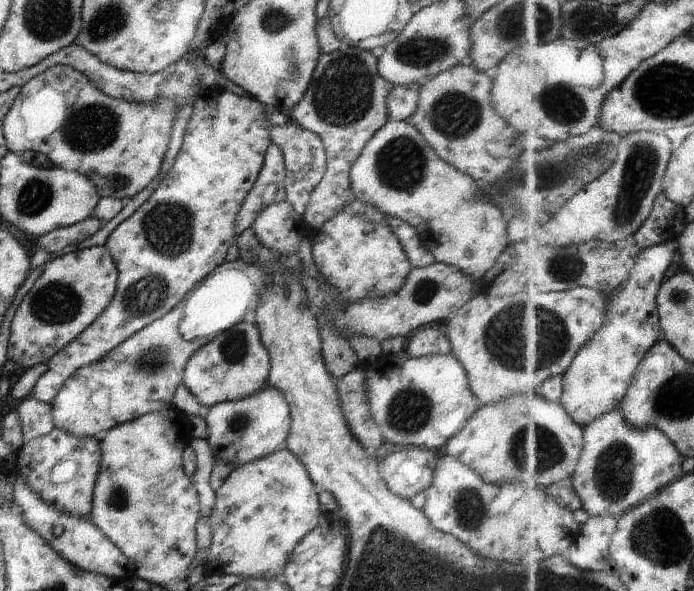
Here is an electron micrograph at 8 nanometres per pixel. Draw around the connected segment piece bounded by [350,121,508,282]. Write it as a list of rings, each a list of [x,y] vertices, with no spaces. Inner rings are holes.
[[[388,121],[372,135],[352,163],[350,180],[356,198],[376,207],[388,217],[399,218],[413,226],[424,238],[424,246],[432,253],[436,263],[456,267],[472,282],[483,280],[508,244],[508,218],[504,212],[481,196],[482,192],[471,176],[444,162],[422,133],[408,121]]]

